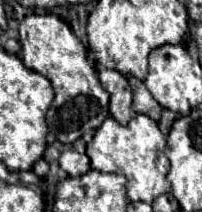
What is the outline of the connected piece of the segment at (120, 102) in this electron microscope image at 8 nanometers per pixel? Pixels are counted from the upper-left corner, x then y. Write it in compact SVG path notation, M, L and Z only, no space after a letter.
M101 69L99 79L103 89L111 95L109 109L113 119L119 121L121 125L127 125L135 115L131 109L131 87L127 79L119 71L111 71L111 69Z

